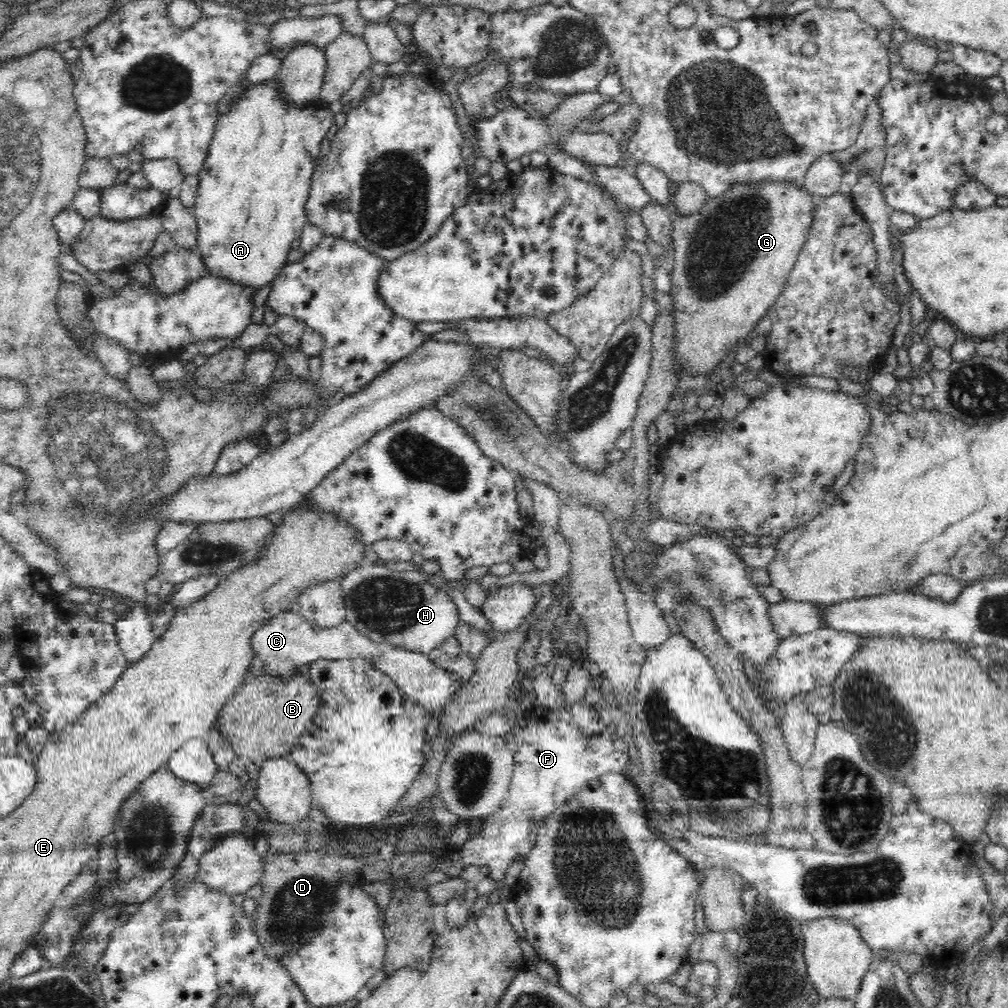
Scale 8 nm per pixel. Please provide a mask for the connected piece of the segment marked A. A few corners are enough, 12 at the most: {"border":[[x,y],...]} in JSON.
{"border":[[235,98],[197,249],[254,296],[288,266],[337,108]]}

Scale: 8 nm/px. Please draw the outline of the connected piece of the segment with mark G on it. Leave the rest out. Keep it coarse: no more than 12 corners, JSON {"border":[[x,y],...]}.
{"border":[[817,199],[667,205],[672,368],[710,376],[785,292]]}

